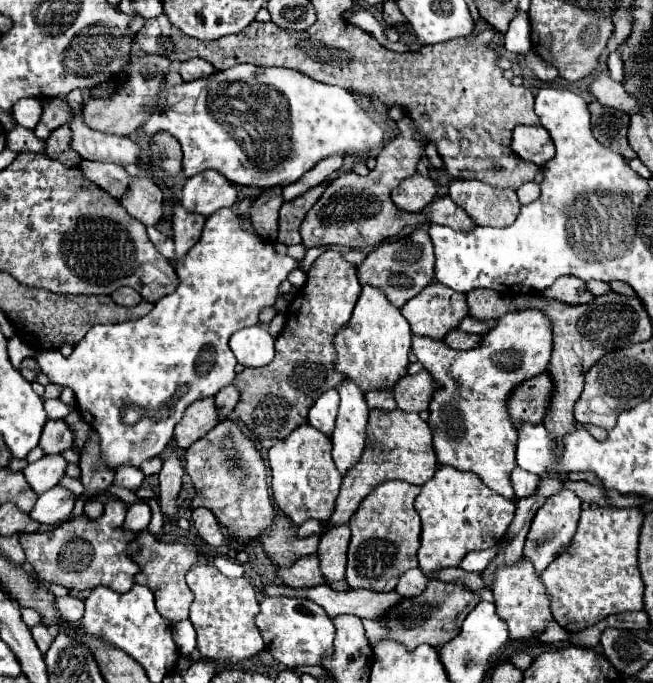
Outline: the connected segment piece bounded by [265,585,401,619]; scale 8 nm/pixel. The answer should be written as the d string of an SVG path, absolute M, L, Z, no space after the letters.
M285 585L265 587L265 595L289 595L289 597L307 597L325 609L325 613L333 619L337 615L357 615L367 619L377 619L391 605L401 601L401 595L395 591L377 593L369 589L349 589L349 591L333 591L329 585L317 585L315 589L287 589Z

